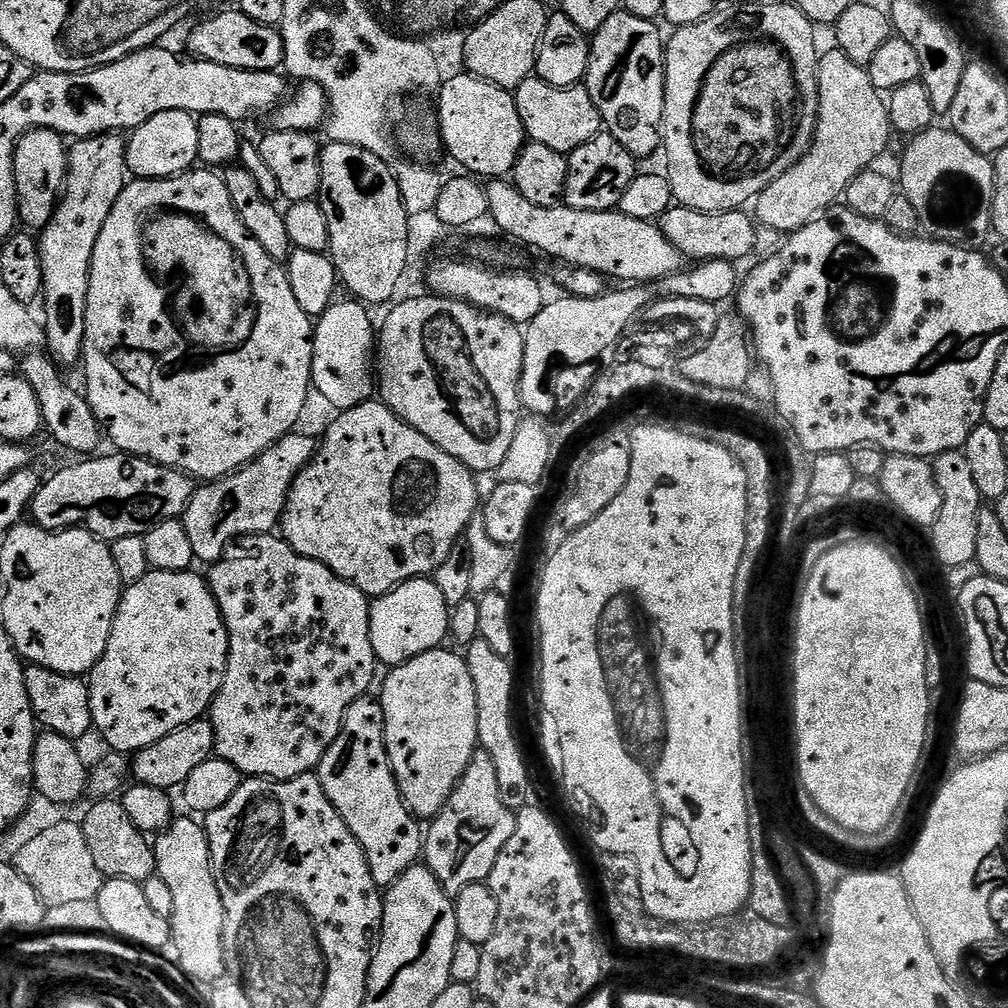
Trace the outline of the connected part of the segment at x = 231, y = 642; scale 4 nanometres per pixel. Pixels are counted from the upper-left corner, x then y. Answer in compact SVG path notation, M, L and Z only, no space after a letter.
M279 535L249 536L246 544L252 548L260 549L250 553L249 556L229 555L225 559L216 561L206 572L208 589L218 602L224 625L228 631L228 673L210 709L210 719L214 726L214 742L216 743L215 755L219 759L230 762L230 766L234 766L248 778L293 780L302 774L319 769L326 750L330 750L334 738L338 738L346 710L355 700L369 691L368 687L371 686L372 679L376 676L378 661L374 647L371 645L370 600L362 590L358 590L350 582L338 578L338 574L331 572L322 562L298 554Z

